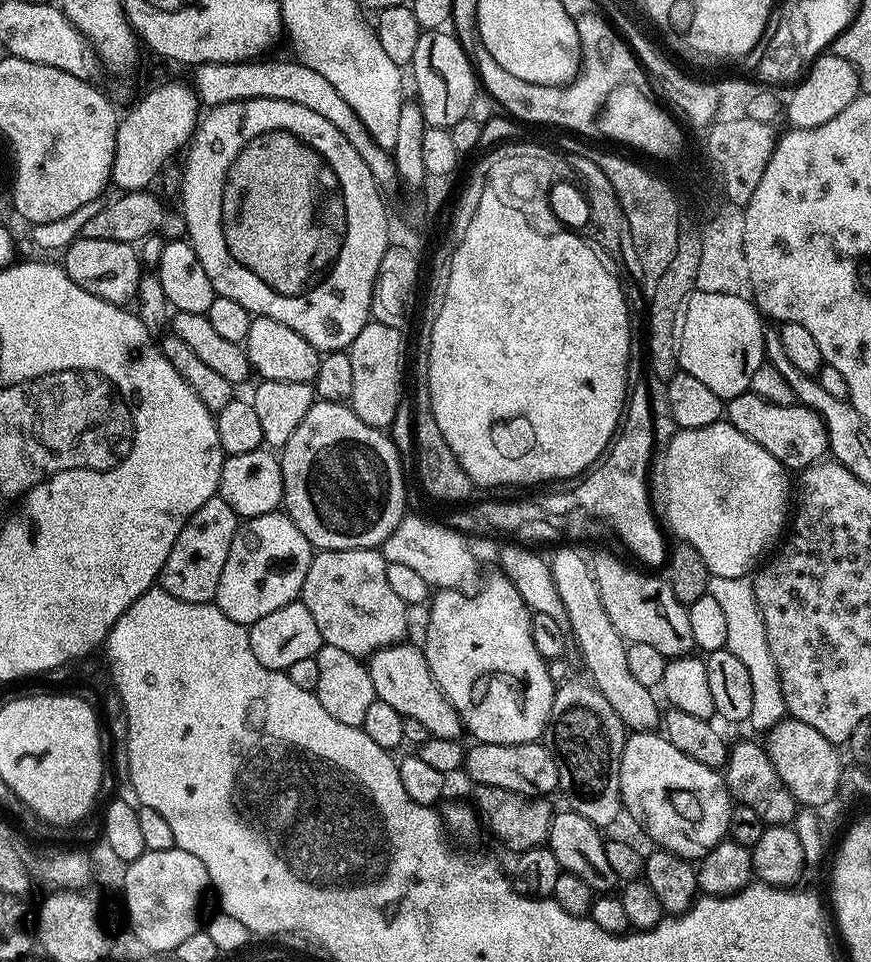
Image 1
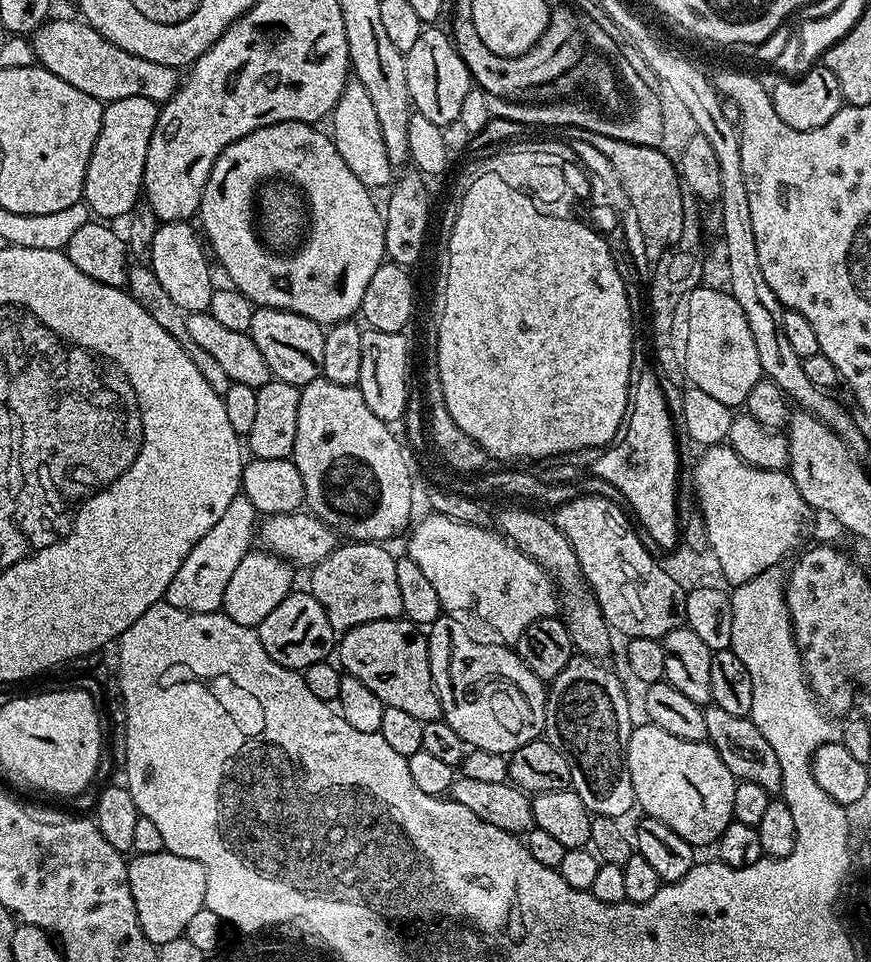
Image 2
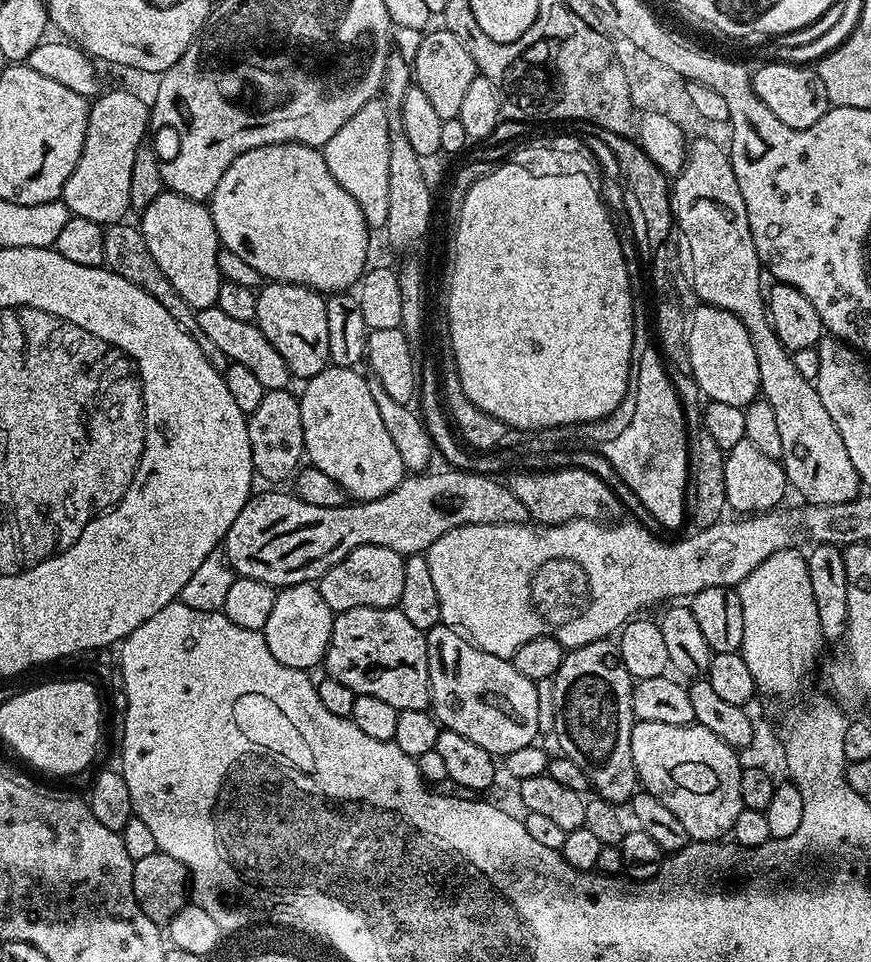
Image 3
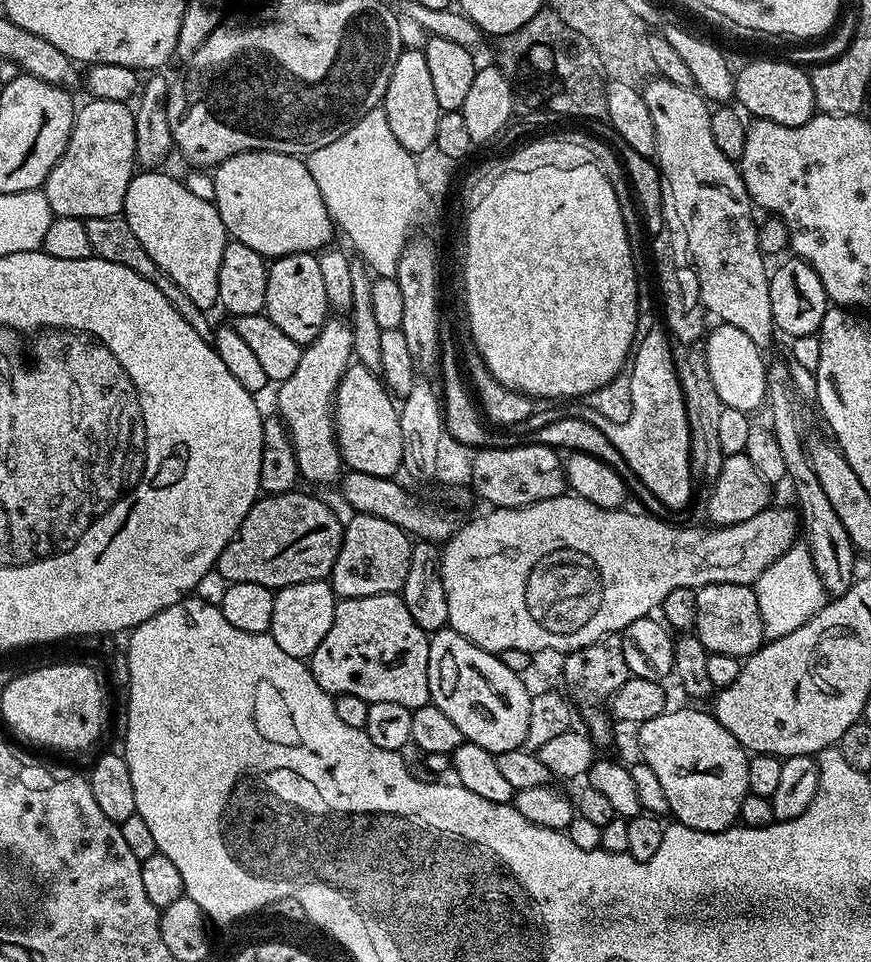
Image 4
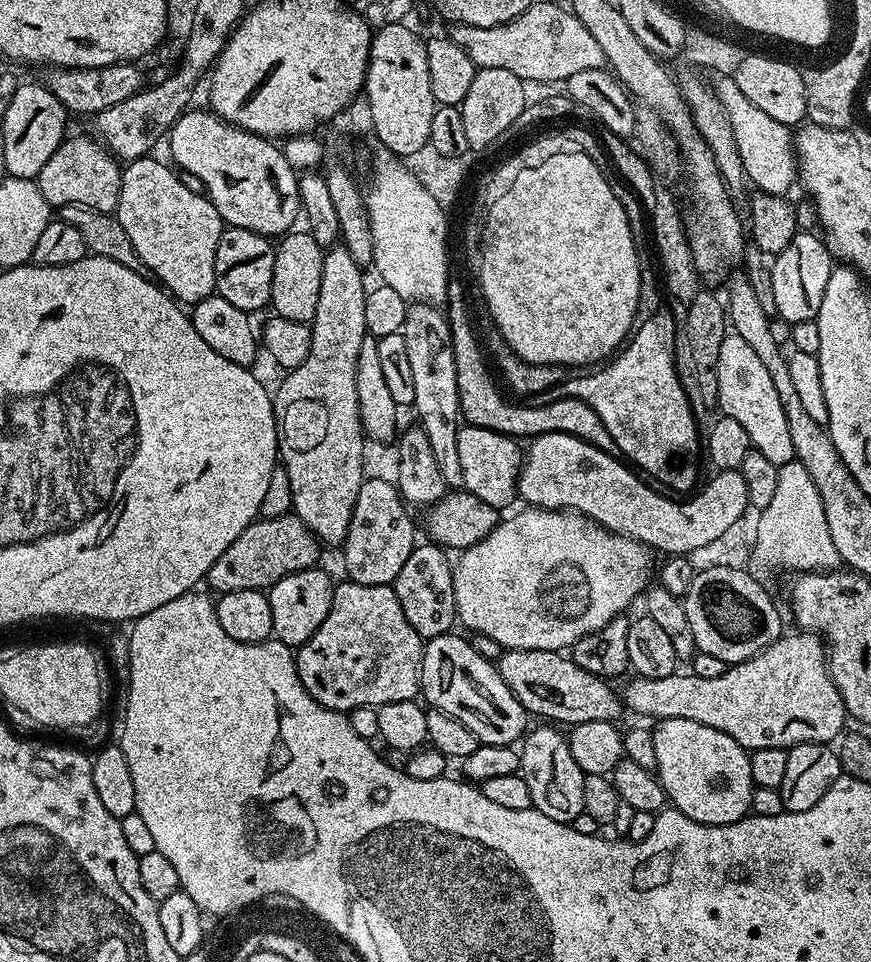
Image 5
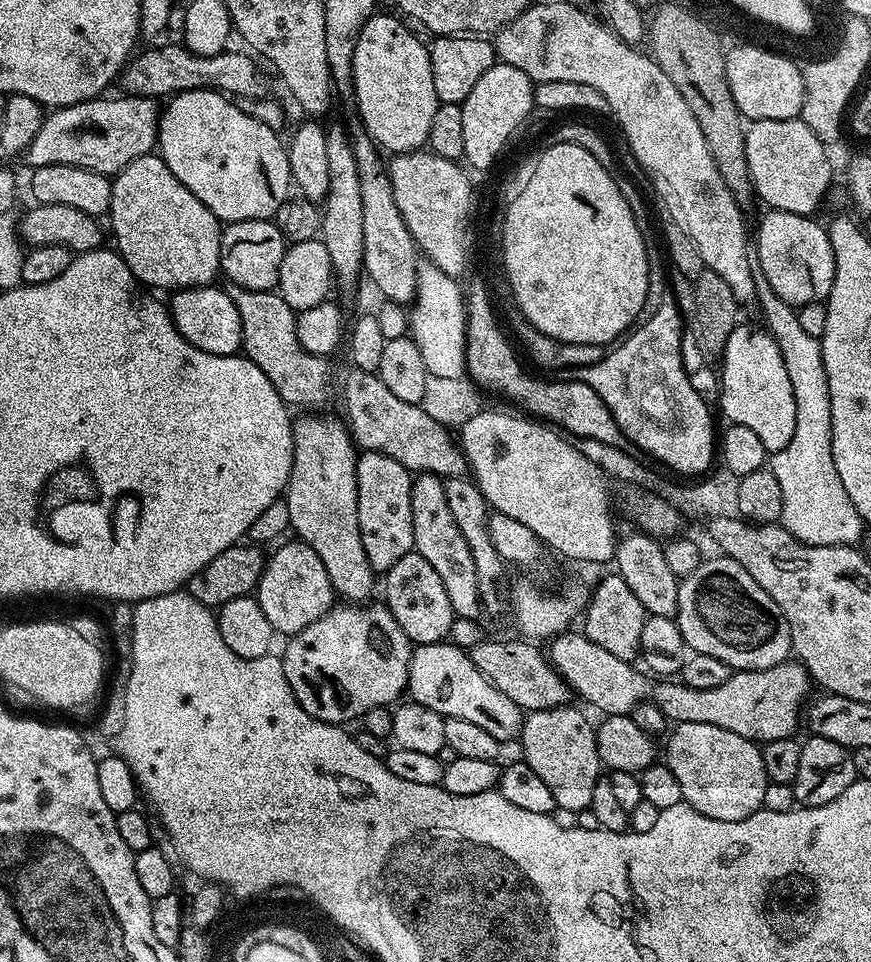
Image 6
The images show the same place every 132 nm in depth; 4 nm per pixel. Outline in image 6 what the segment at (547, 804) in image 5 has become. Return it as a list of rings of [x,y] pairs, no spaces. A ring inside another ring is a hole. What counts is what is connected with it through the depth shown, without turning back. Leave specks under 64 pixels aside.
[[[565,706],[527,713],[523,717],[518,737],[518,744],[524,747],[523,763],[528,764],[530,770],[534,770],[538,778],[542,778],[542,782],[546,782],[550,794],[554,794],[557,809],[561,813],[564,811],[569,814],[580,812],[583,808],[590,808],[590,797],[594,794],[594,786],[602,778],[602,765],[596,745],[596,728],[578,709],[572,707]]]

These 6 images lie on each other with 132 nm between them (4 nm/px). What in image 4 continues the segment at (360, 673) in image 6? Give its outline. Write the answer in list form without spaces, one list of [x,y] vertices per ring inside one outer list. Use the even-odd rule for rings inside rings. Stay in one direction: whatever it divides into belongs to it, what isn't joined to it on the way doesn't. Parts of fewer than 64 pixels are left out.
[[[374,594],[370,598],[340,600],[334,610],[334,622],[330,622],[326,638],[318,642],[318,650],[314,650],[310,658],[314,682],[318,682],[318,686],[333,697],[357,695],[369,704],[398,702],[398,706],[421,708],[430,703],[432,698],[428,685],[429,639],[429,633],[423,632],[414,622],[414,618],[410,618],[410,610],[406,610],[403,595]]]

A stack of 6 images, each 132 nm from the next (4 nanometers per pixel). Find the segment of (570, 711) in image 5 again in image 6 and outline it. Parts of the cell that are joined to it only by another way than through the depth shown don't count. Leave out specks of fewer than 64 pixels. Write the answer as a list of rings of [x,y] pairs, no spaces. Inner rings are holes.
[[[524,638],[515,639],[480,640],[478,646],[470,650],[474,666],[478,666],[485,678],[498,686],[498,690],[502,690],[502,694],[506,694],[506,698],[510,698],[510,702],[517,704],[525,713],[565,707],[569,703],[568,696],[570,697],[568,683],[556,673],[547,655],[541,649],[540,652],[536,649],[539,647],[535,643]]]

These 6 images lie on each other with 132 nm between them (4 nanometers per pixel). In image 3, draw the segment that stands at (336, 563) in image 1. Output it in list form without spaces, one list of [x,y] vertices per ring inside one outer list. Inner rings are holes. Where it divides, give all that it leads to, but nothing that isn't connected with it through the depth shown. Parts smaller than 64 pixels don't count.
[[[358,546],[342,562],[338,562],[326,575],[321,576],[318,587],[326,606],[333,614],[355,608],[395,608],[402,598],[402,582],[406,578],[404,557],[386,546]]]

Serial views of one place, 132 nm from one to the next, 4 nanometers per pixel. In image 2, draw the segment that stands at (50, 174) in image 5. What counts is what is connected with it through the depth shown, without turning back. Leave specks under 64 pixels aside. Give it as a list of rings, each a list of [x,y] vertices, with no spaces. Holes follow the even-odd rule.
[[[118,98],[104,104],[102,130],[98,130],[90,166],[86,166],[82,197],[93,217],[112,222],[115,216],[128,216],[137,207],[144,186],[146,150],[159,113],[160,108],[150,98]]]

